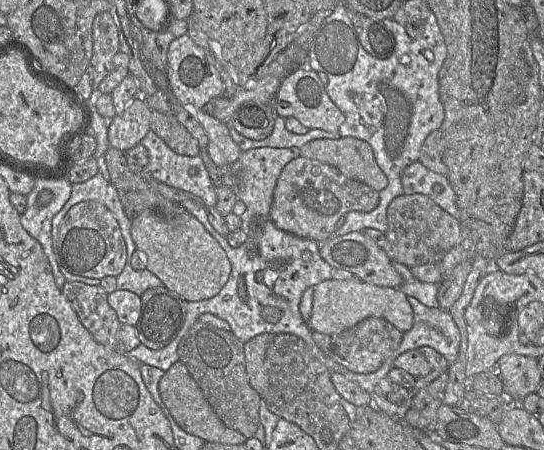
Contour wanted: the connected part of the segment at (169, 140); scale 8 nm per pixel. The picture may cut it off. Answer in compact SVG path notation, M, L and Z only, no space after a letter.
M151 112L151 131L175 153L195 157L201 152L198 142L172 114Z

